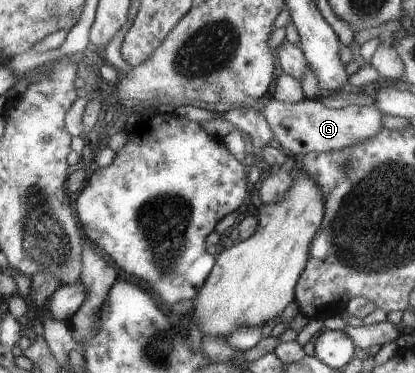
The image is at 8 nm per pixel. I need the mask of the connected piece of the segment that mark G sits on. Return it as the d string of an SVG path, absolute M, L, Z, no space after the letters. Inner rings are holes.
M272 97L263 113L274 132L275 141L297 156L341 150L373 138L384 129L384 114L373 106L349 105L341 109L331 109L322 104L319 98L287 104Z

